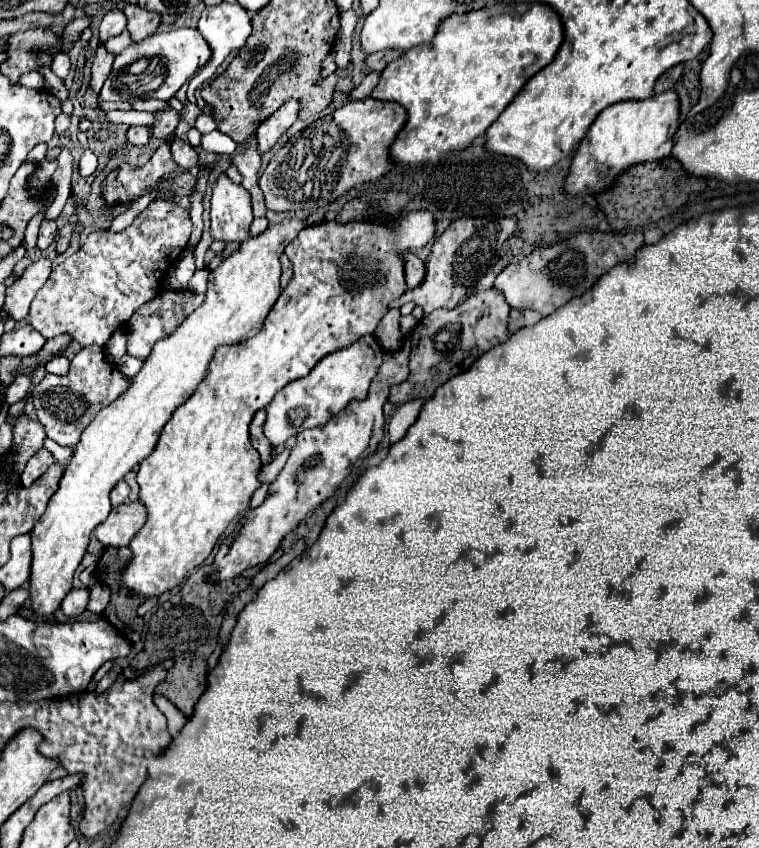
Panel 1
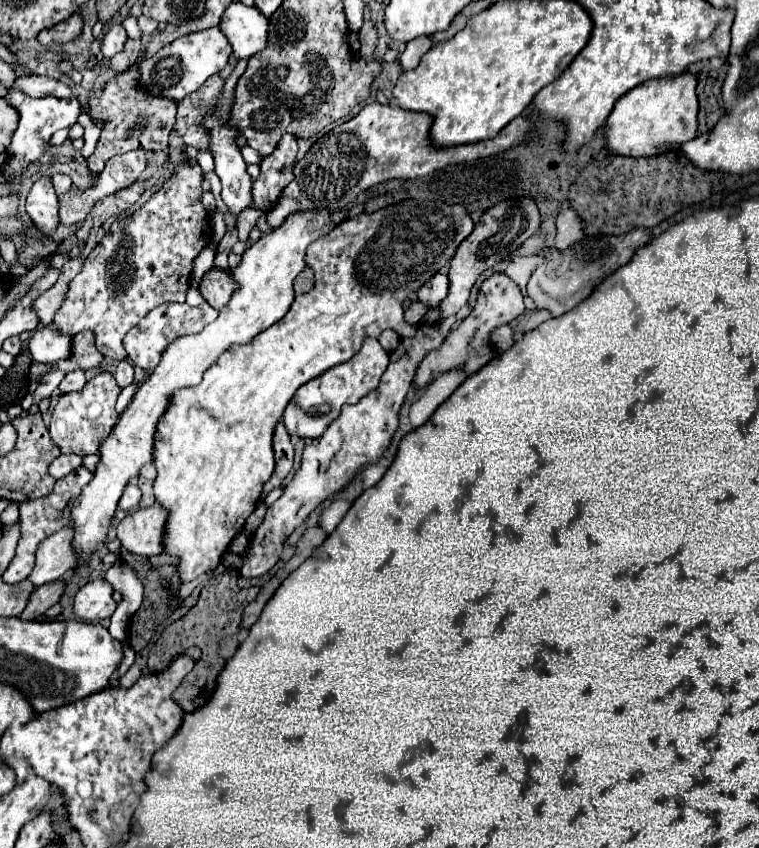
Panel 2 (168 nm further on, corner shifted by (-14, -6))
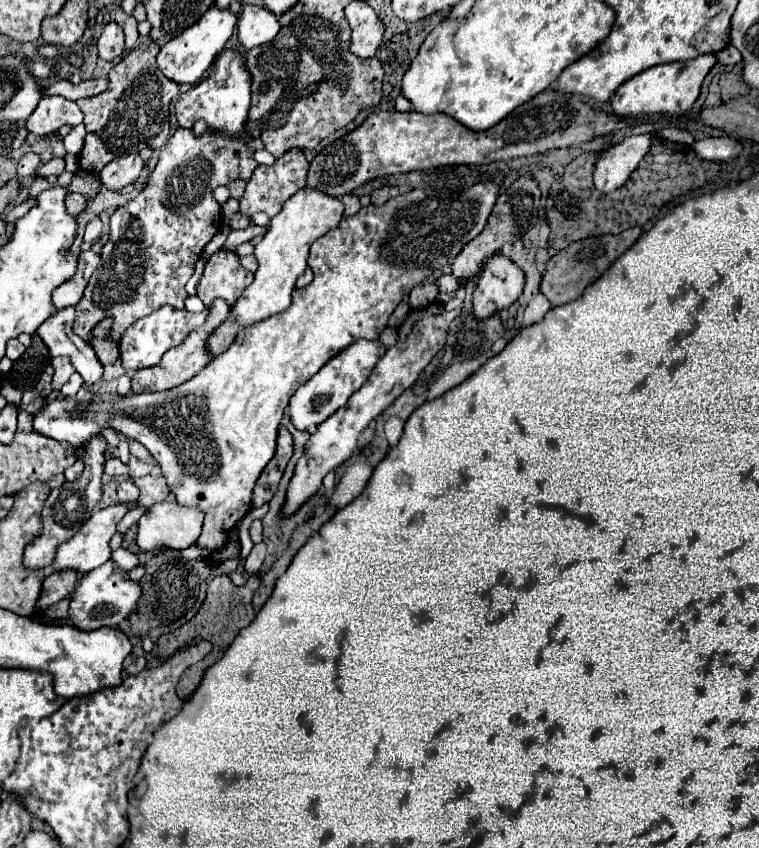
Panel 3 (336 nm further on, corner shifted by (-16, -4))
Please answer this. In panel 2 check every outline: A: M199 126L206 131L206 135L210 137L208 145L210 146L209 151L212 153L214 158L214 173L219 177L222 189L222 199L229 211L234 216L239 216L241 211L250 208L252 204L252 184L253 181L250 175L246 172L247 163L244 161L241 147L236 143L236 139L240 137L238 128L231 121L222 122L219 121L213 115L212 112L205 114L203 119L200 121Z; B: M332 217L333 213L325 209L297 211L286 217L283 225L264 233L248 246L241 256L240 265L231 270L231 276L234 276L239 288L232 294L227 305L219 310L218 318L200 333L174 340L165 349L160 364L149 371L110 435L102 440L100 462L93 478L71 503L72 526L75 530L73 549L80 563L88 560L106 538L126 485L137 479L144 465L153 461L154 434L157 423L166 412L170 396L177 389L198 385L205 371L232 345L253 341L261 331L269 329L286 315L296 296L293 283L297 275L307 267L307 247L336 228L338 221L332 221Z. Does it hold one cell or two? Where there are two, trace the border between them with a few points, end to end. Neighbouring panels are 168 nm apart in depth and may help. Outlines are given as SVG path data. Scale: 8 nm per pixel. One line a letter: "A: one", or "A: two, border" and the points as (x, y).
A: one
B: one

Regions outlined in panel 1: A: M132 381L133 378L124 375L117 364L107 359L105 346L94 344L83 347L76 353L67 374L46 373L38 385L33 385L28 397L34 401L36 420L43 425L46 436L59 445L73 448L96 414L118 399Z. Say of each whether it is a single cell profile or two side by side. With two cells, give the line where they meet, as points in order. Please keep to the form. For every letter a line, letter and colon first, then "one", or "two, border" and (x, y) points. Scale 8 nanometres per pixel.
A: one

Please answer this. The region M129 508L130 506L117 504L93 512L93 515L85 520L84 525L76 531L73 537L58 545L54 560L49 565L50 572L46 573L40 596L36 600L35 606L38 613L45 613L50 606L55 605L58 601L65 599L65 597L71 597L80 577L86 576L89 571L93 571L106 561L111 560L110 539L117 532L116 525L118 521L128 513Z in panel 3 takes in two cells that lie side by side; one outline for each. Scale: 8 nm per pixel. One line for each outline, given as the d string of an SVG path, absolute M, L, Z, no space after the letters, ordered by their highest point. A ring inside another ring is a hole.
M124 504L111 505L100 511L93 512L92 516L89 516L88 520L85 520L84 525L76 531L76 534L70 539L63 541L58 545L54 560L49 565L50 572L60 572L67 569L72 569L77 572L80 577L86 576L89 571L93 571L111 560L111 548L109 546L110 539L114 535L116 525L120 519L128 513L130 506Z
M72 569L46 573L35 604L38 613L45 613L58 601L71 597L78 579L80 575Z

